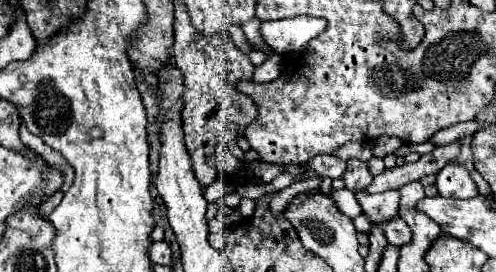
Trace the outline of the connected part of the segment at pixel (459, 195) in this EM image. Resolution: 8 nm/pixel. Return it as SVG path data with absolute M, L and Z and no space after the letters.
M448 163L436 179L436 187L442 197L456 197L456 199L468 199L476 197L478 189L474 179L470 177L470 171L458 163Z

